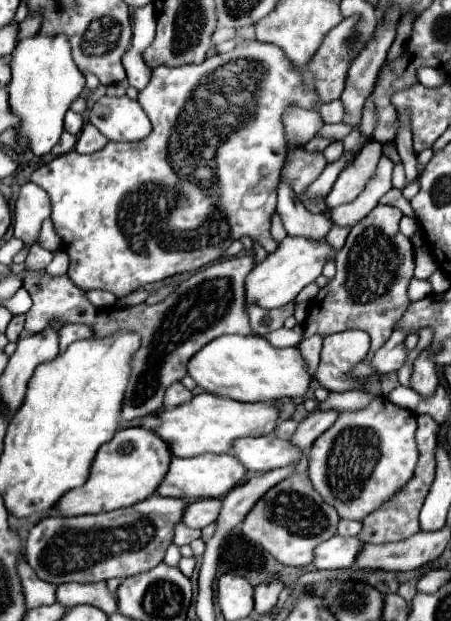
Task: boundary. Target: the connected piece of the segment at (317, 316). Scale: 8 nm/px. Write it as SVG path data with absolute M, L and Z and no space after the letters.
M376 205L368 217L364 217L360 223L356 223L344 243L344 247L336 255L336 277L326 283L314 297L314 301L308 307L308 315L304 319L304 333L302 339L308 339L312 335L322 335L328 337L332 333L340 333L346 329L360 329L370 335L370 351L374 353L380 349L388 337L394 331L396 321L402 317L402 313L408 309L410 299L406 295L408 283L414 273L414 247L408 237L400 235L398 231L398 221L402 217L402 211L390 205Z

